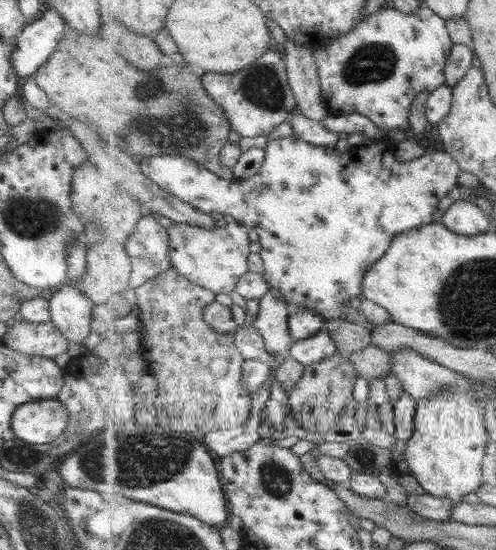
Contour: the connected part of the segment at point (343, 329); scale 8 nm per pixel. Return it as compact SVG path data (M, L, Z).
M344 319L328 321L325 326L336 342L340 354L352 354L374 344L372 332L364 326L346 322Z

